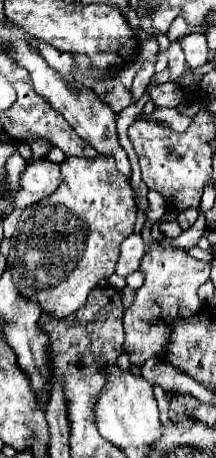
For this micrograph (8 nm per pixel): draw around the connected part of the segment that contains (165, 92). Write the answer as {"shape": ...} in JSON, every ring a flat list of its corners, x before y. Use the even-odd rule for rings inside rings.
{"shape":[[172,83,149,84,147,92,151,96,151,100,157,106,167,106,167,108,177,108,183,100,183,92,176,91,176,87]]}

